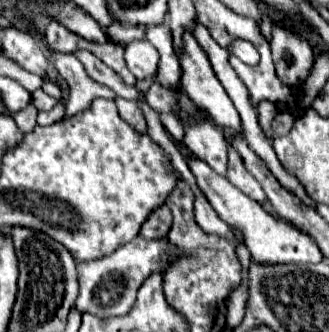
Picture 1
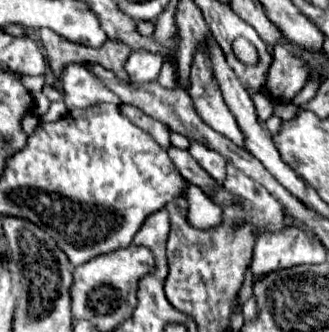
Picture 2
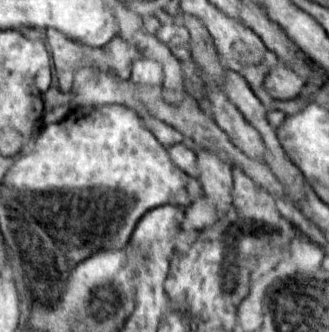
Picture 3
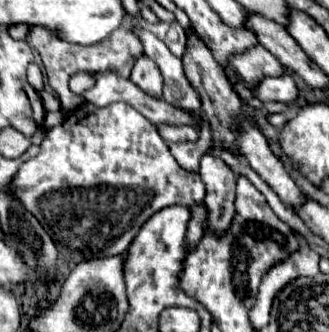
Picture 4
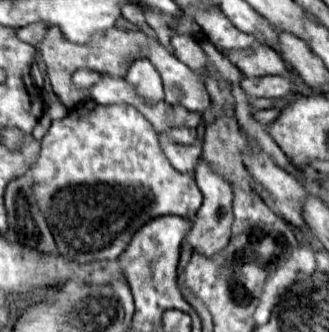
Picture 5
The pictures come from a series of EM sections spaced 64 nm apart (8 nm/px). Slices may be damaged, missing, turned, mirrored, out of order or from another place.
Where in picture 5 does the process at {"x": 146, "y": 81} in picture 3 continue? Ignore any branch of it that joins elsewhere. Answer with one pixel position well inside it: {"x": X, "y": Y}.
{"x": 143, "y": 77}

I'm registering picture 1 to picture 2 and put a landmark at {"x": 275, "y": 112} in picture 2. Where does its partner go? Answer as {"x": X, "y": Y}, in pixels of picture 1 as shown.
{"x": 279, "y": 109}

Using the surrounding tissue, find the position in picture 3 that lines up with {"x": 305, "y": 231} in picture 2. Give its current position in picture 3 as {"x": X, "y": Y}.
{"x": 301, "y": 232}

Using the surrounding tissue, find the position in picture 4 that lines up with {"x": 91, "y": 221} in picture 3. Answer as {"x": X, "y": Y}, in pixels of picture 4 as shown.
{"x": 96, "y": 223}

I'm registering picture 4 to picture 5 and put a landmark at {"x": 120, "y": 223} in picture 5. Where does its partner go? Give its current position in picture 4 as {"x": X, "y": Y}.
{"x": 123, "y": 220}

